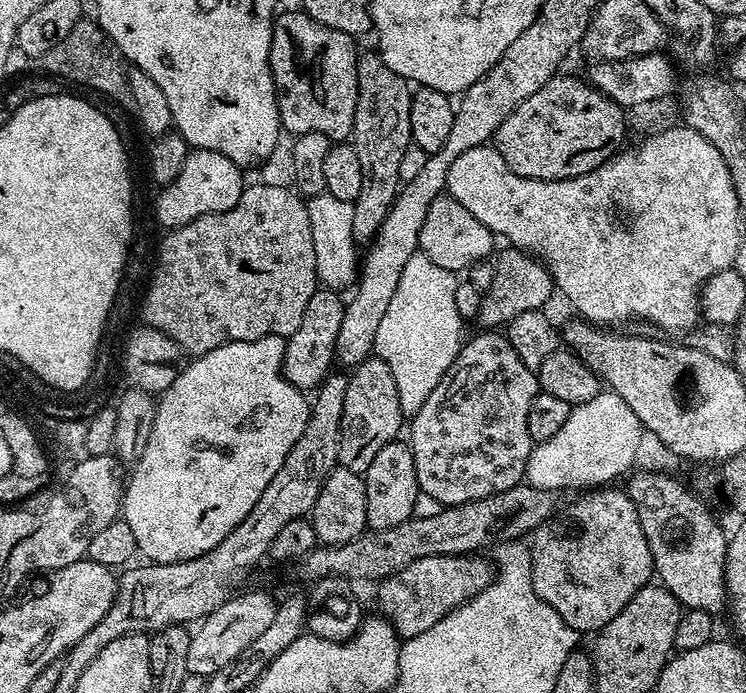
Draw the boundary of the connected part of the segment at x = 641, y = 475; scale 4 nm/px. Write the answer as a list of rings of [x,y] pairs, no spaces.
[[[636,472],[627,477],[626,491],[638,510],[638,518],[642,522],[642,530],[646,534],[646,542],[650,546],[652,567],[655,575],[660,576],[659,583],[685,609],[706,610],[713,614],[725,611],[729,603],[728,587],[724,581],[724,567],[726,566],[726,550],[728,536],[726,528],[712,517],[712,512],[691,492],[683,488],[672,476],[664,472]]]

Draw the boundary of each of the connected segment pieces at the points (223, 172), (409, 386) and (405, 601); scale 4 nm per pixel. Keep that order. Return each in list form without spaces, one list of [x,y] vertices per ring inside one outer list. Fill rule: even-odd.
[[[201,148],[189,151],[186,162],[182,162],[182,170],[178,170],[178,178],[159,189],[156,220],[161,224],[161,229],[181,228],[186,226],[186,222],[194,222],[194,218],[202,214],[218,214],[230,210],[244,193],[246,179],[243,175],[245,173],[240,165],[230,162],[226,154]]]
[[[423,254],[412,256],[402,270],[402,278],[398,278],[398,290],[394,290],[394,298],[390,298],[390,307],[378,325],[378,334],[374,334],[375,355],[386,362],[390,374],[394,374],[398,406],[402,406],[406,418],[415,416],[426,398],[434,394],[434,386],[442,382],[460,353],[466,324],[460,319],[454,302],[457,283],[457,273],[442,270],[442,266],[430,262]]]
[[[480,554],[436,556],[419,558],[392,576],[379,581],[376,604],[379,615],[392,625],[396,635],[409,640],[422,630],[430,630],[434,622],[442,622],[446,614],[472,600],[479,592],[492,584],[494,564],[491,559],[483,560]]]

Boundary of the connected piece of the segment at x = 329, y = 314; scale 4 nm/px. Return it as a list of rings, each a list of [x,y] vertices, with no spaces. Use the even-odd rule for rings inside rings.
[[[321,287],[310,298],[310,302],[306,302],[302,326],[298,326],[298,330],[294,330],[294,334],[287,337],[284,346],[284,377],[296,388],[315,390],[333,371],[338,326],[342,326],[345,303],[345,297],[339,291],[326,287]]]

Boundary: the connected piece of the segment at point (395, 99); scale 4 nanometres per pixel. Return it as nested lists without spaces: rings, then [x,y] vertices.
[[[375,51],[368,52],[356,61],[358,70],[358,106],[354,110],[354,126],[350,142],[358,150],[358,159],[362,165],[362,190],[352,204],[354,226],[352,236],[357,242],[371,241],[382,226],[390,206],[396,201],[396,193],[402,187],[400,167],[404,164],[404,155],[412,144],[410,130],[410,106],[413,89],[409,81],[404,80]]]

